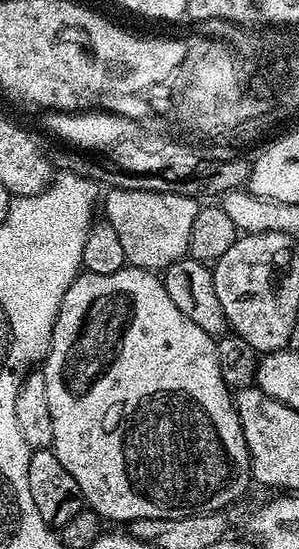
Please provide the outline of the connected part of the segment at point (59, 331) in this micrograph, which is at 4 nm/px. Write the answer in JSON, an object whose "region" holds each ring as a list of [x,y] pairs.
{"region":[[[128,266],[113,274],[90,274],[84,272],[76,277],[70,284],[70,288],[60,305],[60,311],[52,329],[52,342],[48,345],[48,356],[42,362],[42,373],[46,380],[46,401],[50,403],[50,420],[54,420],[54,440],[52,441],[51,449],[55,450],[58,460],[62,460],[62,468],[66,468],[66,472],[70,472],[70,476],[74,476],[74,480],[78,480],[78,488],[82,488],[82,496],[84,497],[87,509],[93,510],[95,514],[99,514],[101,519],[108,521],[109,518],[112,522],[127,524],[134,520],[142,520],[143,518],[185,518],[195,514],[224,512],[229,509],[227,506],[231,502],[238,501],[247,492],[248,485],[253,485],[254,479],[250,456],[246,448],[246,436],[242,436],[242,424],[238,420],[233,391],[224,382],[223,374],[220,371],[217,343],[214,341],[213,335],[202,332],[202,328],[198,328],[198,324],[194,324],[194,320],[190,320],[190,316],[183,314],[177,305],[174,304],[174,300],[170,298],[170,292],[166,292],[163,277],[159,273],[150,270],[140,270],[137,266]]]}

